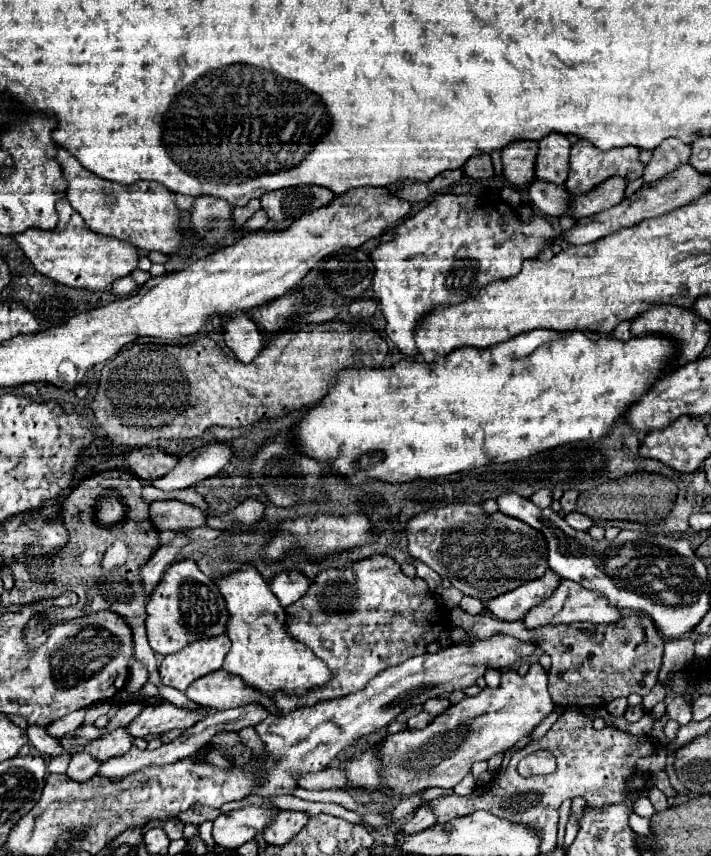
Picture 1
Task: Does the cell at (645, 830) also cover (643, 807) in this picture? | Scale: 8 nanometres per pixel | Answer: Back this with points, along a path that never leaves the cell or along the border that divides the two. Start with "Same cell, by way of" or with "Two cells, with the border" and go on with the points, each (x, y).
Two cells, with the border (633, 813), (636, 813), (638, 814), (638, 816), (644, 817), (645, 819), (650, 819)

